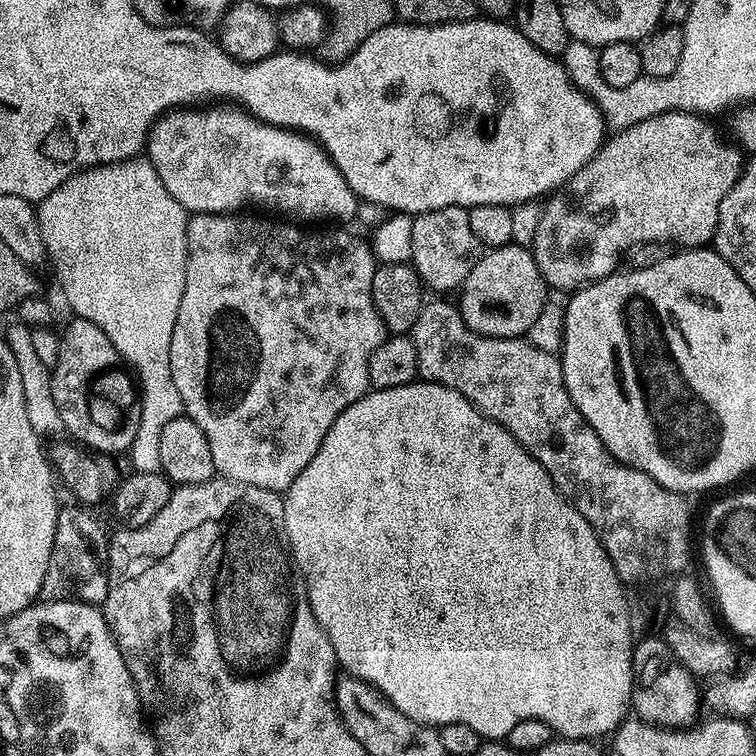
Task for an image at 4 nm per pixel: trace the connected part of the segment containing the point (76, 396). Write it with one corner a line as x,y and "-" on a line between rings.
72,318
65,326
64,332
59,333
60,345
58,346
57,360
50,368
51,394
54,406
60,415
63,431
68,431
76,440
85,444
85,449
100,452
124,452
127,453
134,442
134,434
138,426
138,415
128,413
138,404
138,388
134,383
134,376
127,367
120,368
122,357
116,347
94,326
94,322

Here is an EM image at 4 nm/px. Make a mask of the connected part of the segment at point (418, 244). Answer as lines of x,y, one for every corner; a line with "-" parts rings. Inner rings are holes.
439,208
429,212
418,212
412,216
412,255
410,263
415,268
421,281
428,284
436,291
436,294
448,294
451,290
459,289
465,278
470,274
470,270
476,265
477,260
482,255
482,245
478,238
474,238
474,230
470,230
470,220
468,209
466,208

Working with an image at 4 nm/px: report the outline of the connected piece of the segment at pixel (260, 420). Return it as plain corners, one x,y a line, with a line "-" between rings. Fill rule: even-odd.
196,214
187,221
184,293
170,338
170,374
178,394
182,396
188,419
193,420
206,434
210,458
214,458
217,473
223,479
280,494
292,485
292,479
308,465
334,418
338,418
346,406
361,400
365,392
369,391
368,359
386,339
384,319
372,301
372,279
378,261
365,237
363,240
352,232
343,232
340,229
343,227
328,226
325,232
311,232
308,229
311,227
296,222
281,222
276,218
255,220
252,216
244,215
248,214

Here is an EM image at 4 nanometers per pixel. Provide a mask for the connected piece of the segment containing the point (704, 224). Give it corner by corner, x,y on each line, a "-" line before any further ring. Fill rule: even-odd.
667,112
666,114
658,114
654,118
646,118
642,122
638,122
634,126
630,126
629,128
622,128
619,129
615,134
609,135
607,139
605,139
604,143
600,145
600,148
597,152
594,153
591,158
586,161
585,164
583,164
580,169
576,171
576,173
571,176
571,178
568,180
568,183
566,186
560,186
555,189
543,201
544,209
540,212
540,217
537,218
536,224
534,220
534,227
532,228
532,243
530,245
530,251
532,253
532,256
534,259
536,259
536,266
538,270
540,271
540,274
542,278
544,279
545,285
549,289
552,288
568,288
567,290
575,290
578,288
584,287
585,284
592,283
593,280
600,280
603,278
603,276
611,276
613,273
617,271
618,265
616,263
620,260
620,255
623,254
624,251
627,250
628,247
631,246
631,244
676,244
672,246
679,246
681,249
684,250
691,250
694,248
698,248
704,245
707,245
709,241
712,239
712,235
716,232
716,222
718,220
718,210
720,209
720,203
722,202
722,198
726,198
726,194
729,192
730,189
734,186
734,182
740,177
741,171
742,171
742,159
740,160
740,156
742,157
742,152
739,147
733,146
731,143
723,144
722,141
719,140
718,137
716,137
715,132
712,130
711,126
707,124
705,117
700,114
693,114
690,112

